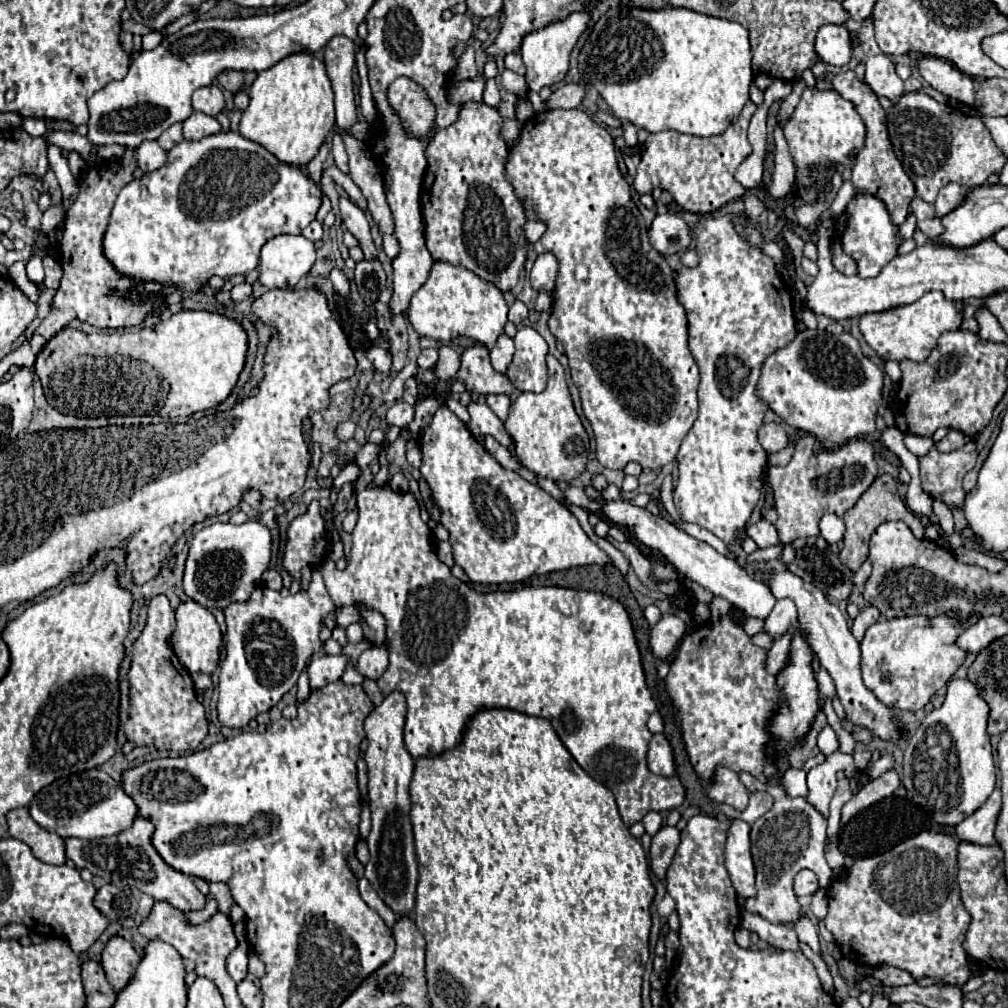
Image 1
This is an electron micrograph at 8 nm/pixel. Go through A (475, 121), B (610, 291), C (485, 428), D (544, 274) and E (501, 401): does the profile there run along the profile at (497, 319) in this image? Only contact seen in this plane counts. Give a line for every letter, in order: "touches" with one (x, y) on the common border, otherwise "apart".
A: touches (471, 270)
B: apart
C: apart
D: apart
E: apart

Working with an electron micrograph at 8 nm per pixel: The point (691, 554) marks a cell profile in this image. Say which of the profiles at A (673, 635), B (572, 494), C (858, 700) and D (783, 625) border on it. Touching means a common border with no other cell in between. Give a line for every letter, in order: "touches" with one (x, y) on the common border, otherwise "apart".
A: apart
B: touches (592, 500)
C: touches (769, 589)
D: touches (770, 610)

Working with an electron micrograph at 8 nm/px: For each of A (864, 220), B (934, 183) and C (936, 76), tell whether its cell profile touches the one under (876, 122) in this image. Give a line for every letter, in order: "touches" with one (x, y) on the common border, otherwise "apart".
A: touches (882, 203)
B: touches (897, 157)
C: apart

